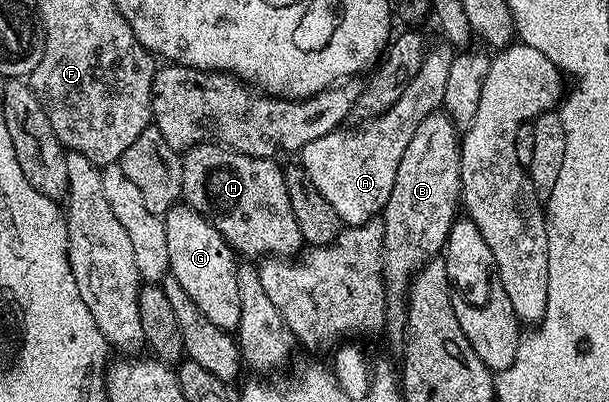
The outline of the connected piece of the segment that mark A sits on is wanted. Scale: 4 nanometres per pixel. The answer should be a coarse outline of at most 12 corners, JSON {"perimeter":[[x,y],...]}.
{"perimeter":[[429,47],[392,108],[300,151],[346,226],[381,215],[404,148],[442,106],[455,51]]}

